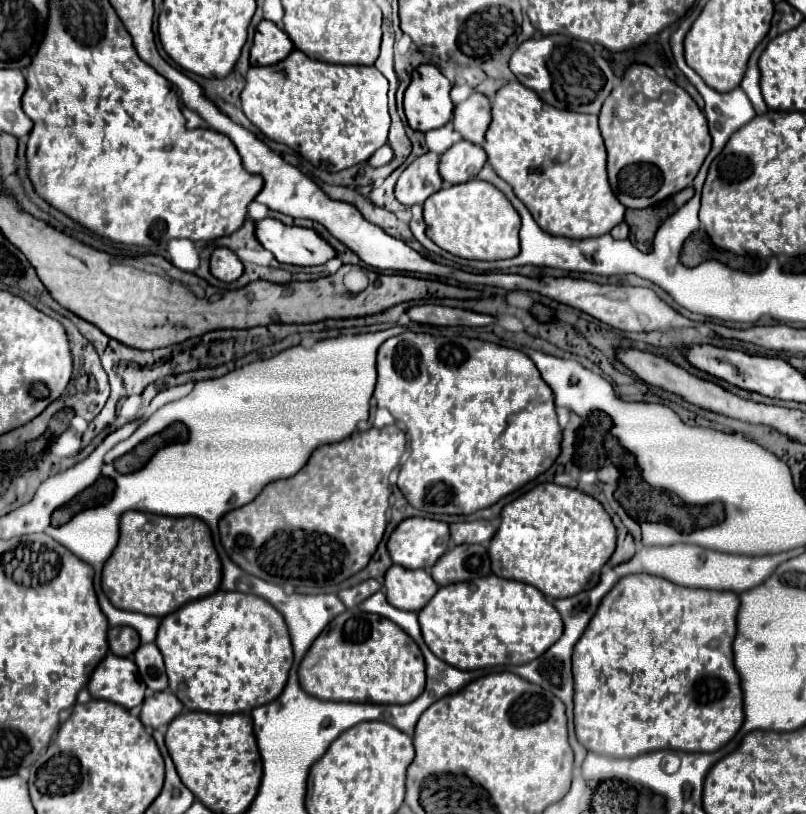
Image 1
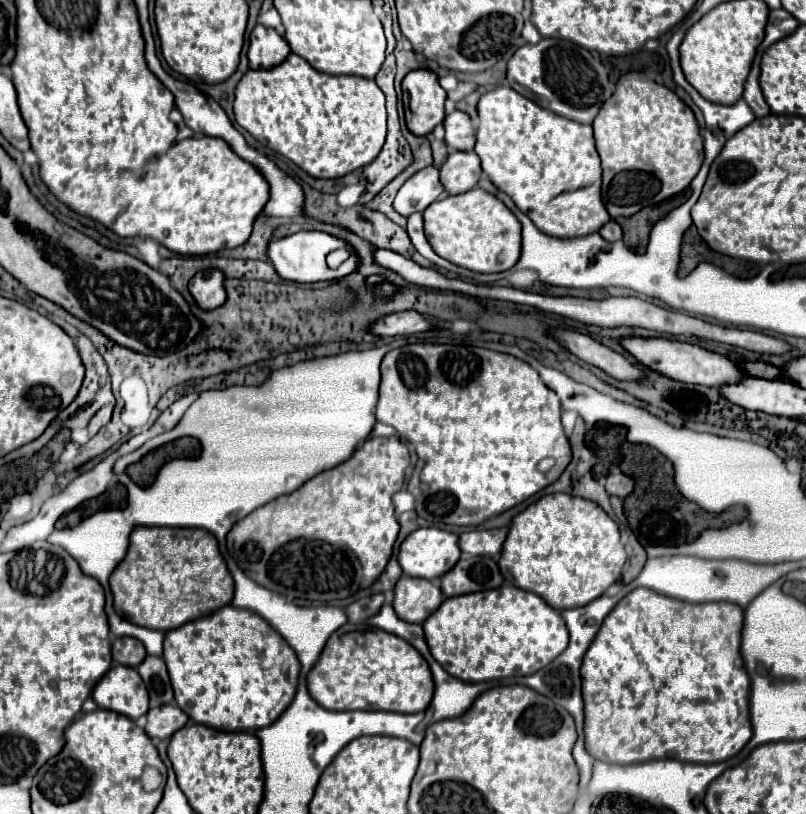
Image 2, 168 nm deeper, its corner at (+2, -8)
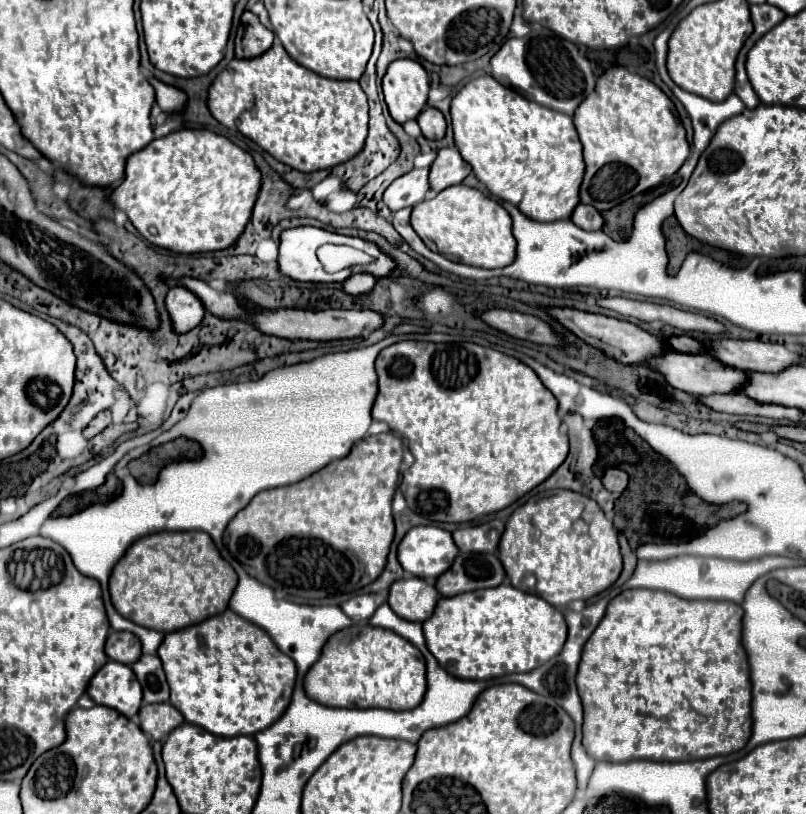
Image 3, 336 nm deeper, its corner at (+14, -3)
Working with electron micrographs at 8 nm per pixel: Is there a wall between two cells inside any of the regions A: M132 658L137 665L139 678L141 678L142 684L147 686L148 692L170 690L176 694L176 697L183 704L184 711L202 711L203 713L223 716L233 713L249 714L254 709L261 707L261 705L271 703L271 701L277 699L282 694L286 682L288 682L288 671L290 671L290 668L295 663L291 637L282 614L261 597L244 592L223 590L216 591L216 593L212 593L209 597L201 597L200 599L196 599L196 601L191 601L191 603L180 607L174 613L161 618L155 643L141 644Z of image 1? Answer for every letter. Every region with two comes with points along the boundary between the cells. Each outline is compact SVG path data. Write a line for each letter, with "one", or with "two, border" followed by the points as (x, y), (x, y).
A: two, border (155, 643), (162, 655), (164, 670), (168, 680), (168, 689)

